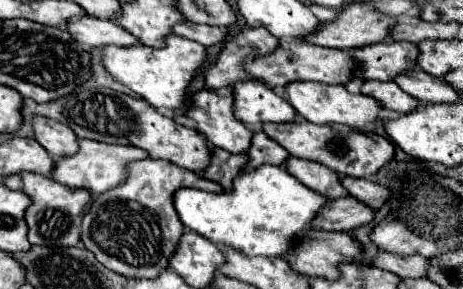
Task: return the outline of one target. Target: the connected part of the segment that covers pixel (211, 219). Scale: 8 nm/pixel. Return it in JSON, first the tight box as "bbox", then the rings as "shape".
{"bbox":[174,166,328,256],"shape":[[[260,166],[254,172],[244,172],[234,180],[234,190],[228,194],[212,194],[196,188],[182,188],[174,194],[174,206],[182,220],[182,224],[200,236],[208,238],[214,244],[236,248],[246,256],[284,256],[294,242],[298,242],[304,232],[310,228],[310,222],[316,218],[316,214],[328,204],[328,198],[310,190],[300,180],[296,180],[292,174],[288,174],[286,168],[280,166]]]}

